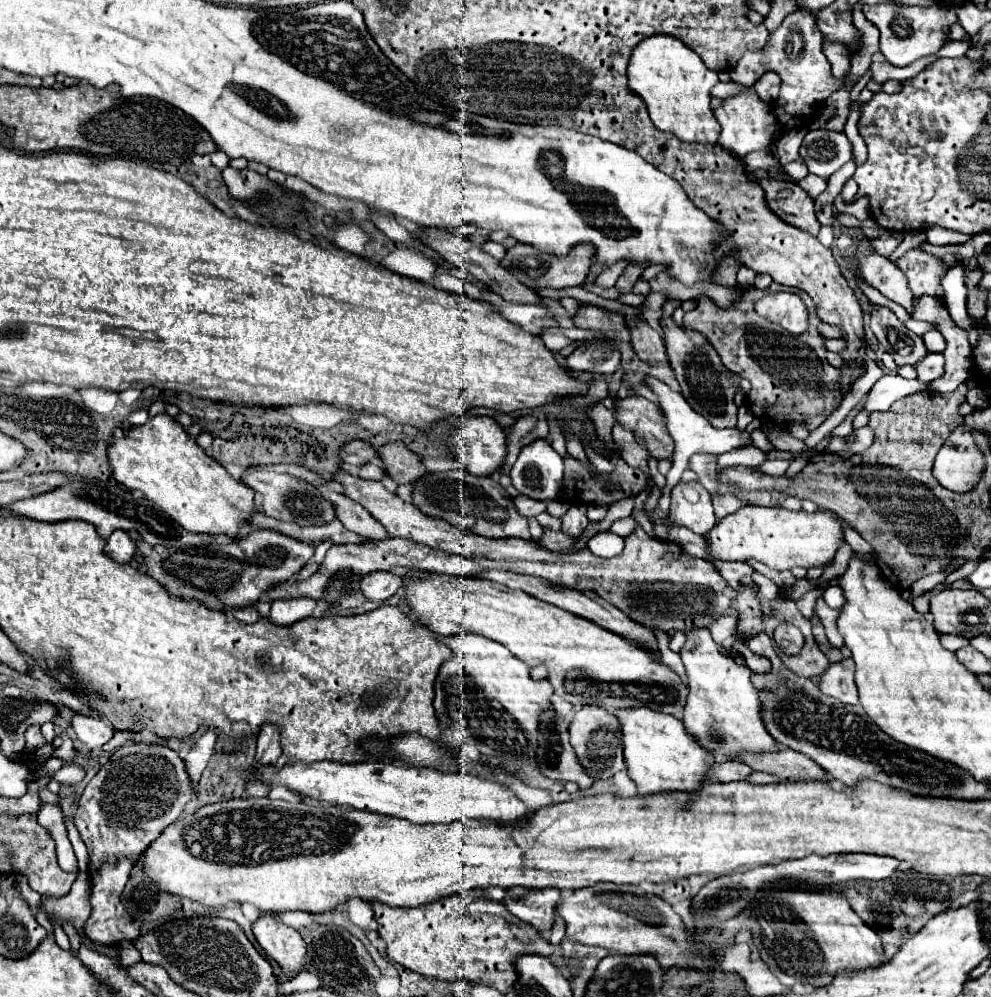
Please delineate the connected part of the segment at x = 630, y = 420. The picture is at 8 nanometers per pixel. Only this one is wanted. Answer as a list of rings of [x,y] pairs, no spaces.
[[[627,395],[625,399],[613,401],[613,407],[615,419],[619,419],[621,425],[639,435],[641,441],[645,441],[651,457],[655,457],[657,461],[673,461],[675,443],[667,431],[665,417],[659,405],[647,401],[641,395]]]

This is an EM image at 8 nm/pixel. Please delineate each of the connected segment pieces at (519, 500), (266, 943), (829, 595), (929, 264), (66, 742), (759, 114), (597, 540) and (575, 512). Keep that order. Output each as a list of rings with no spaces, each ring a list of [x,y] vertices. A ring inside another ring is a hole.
[[[517,495],[517,497],[513,499],[513,503],[515,503],[519,515],[523,515],[523,517],[537,517],[537,515],[543,513],[545,507],[547,507],[547,503],[541,503],[541,501],[535,501],[535,499],[531,501],[531,499],[525,497],[525,495]]]
[[[261,913],[253,923],[253,935],[285,973],[297,973],[303,969],[305,941],[293,927],[279,919],[279,913]]]
[[[831,585],[825,593],[823,593],[823,599],[829,607],[833,609],[839,609],[843,607],[843,591],[839,591],[839,585]]]
[[[911,249],[897,261],[897,267],[907,273],[909,287],[917,299],[923,295],[931,295],[939,301],[945,301],[943,289],[941,289],[941,279],[951,265],[943,263],[941,259],[929,255],[921,249]]]
[[[66,732],[62,733],[63,743],[61,747],[54,750],[53,755],[61,757],[65,762],[72,762],[76,757],[76,752],[72,749],[72,741]]]
[[[745,89],[733,97],[723,99],[723,103],[715,109],[715,117],[721,123],[721,137],[719,137],[719,145],[723,149],[727,149],[731,155],[737,157],[745,157],[751,151],[759,151],[759,149],[767,149],[769,145],[775,143],[775,139],[779,137],[779,123],[773,117],[773,107],[765,101],[761,101],[755,93],[755,89]]]
[[[611,531],[600,532],[589,539],[587,548],[597,557],[615,557],[623,551],[623,537]]]
[[[571,507],[563,517],[561,517],[561,531],[567,533],[569,537],[577,539],[583,529],[587,527],[589,519],[587,519],[587,509],[585,507]]]

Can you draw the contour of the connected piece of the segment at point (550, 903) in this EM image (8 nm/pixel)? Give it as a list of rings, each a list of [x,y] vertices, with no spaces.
[[[515,887],[515,889],[507,889],[503,903],[515,917],[533,925],[537,931],[545,931],[553,927],[559,893],[561,893],[559,889],[533,891],[525,887]]]

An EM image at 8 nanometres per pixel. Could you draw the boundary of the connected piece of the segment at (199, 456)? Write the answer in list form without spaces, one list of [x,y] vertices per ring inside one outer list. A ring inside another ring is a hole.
[[[167,413],[155,415],[143,427],[131,427],[121,439],[113,439],[109,461],[113,475],[121,485],[141,491],[189,533],[225,535],[235,539],[241,535],[243,523],[255,513],[255,491],[245,483],[235,481],[223,465],[209,457]]]

